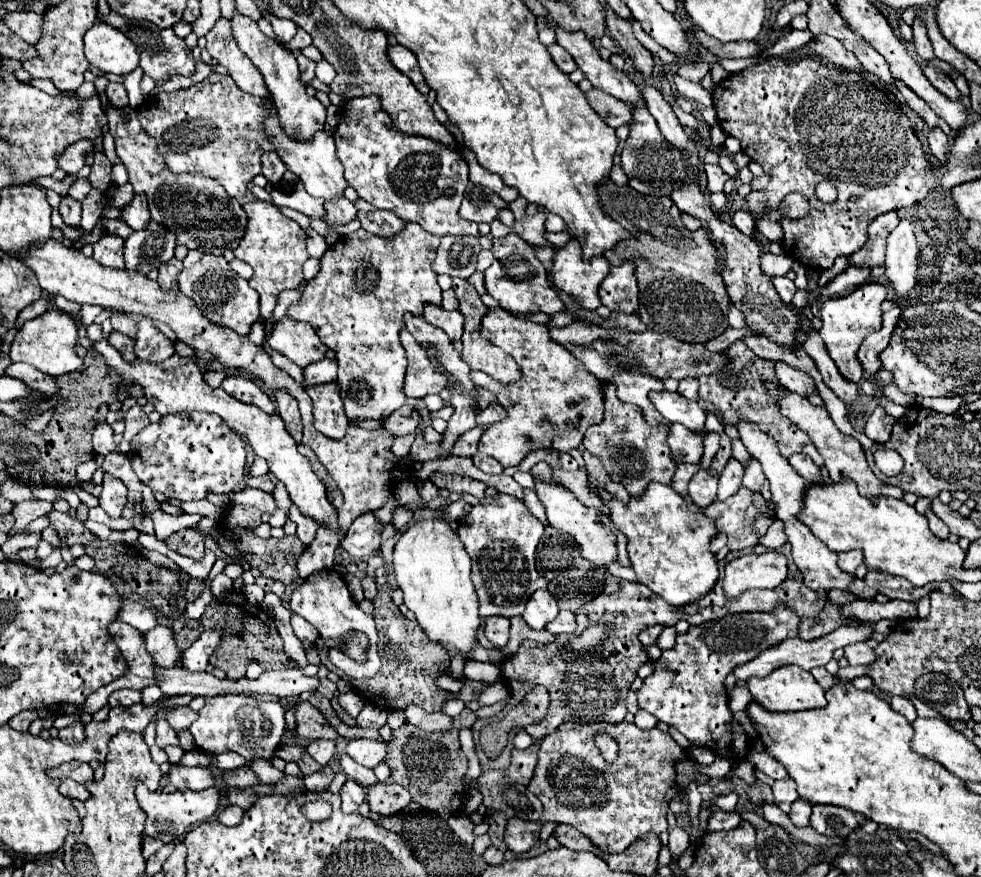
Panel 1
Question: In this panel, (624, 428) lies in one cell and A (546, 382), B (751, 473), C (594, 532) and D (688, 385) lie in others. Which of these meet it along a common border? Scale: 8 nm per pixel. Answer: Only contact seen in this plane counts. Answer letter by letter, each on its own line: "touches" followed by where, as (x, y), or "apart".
A: touches (602, 414)
B: apart
C: apart
D: apart

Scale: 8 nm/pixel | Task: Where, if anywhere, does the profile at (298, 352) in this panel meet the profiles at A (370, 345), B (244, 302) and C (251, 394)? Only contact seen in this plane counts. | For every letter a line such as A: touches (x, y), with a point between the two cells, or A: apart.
A: touches (311, 326)
B: apart
C: apart

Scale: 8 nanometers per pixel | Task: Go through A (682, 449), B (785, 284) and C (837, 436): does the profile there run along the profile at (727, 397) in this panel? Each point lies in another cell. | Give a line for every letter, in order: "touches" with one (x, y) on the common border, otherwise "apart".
A: apart
B: apart
C: touches (791, 420)

